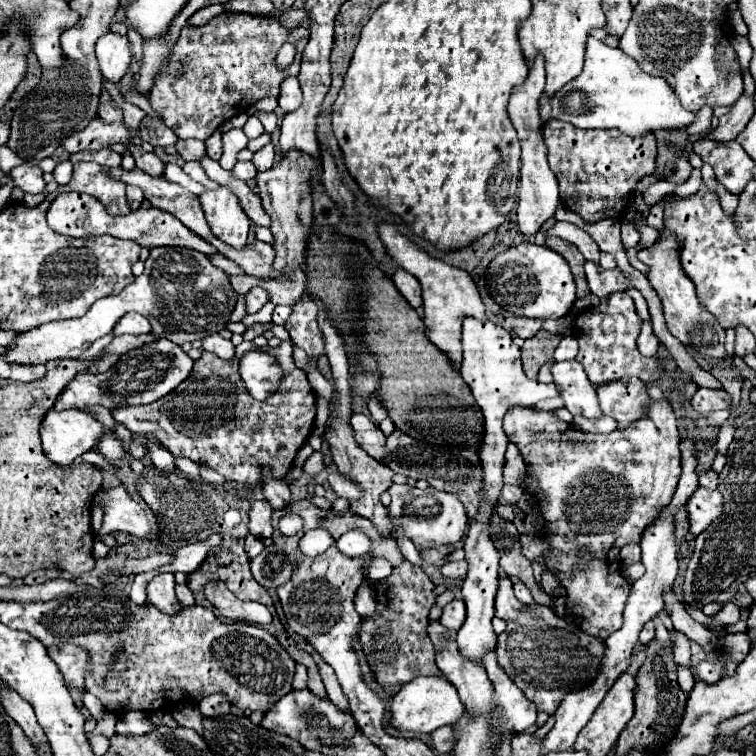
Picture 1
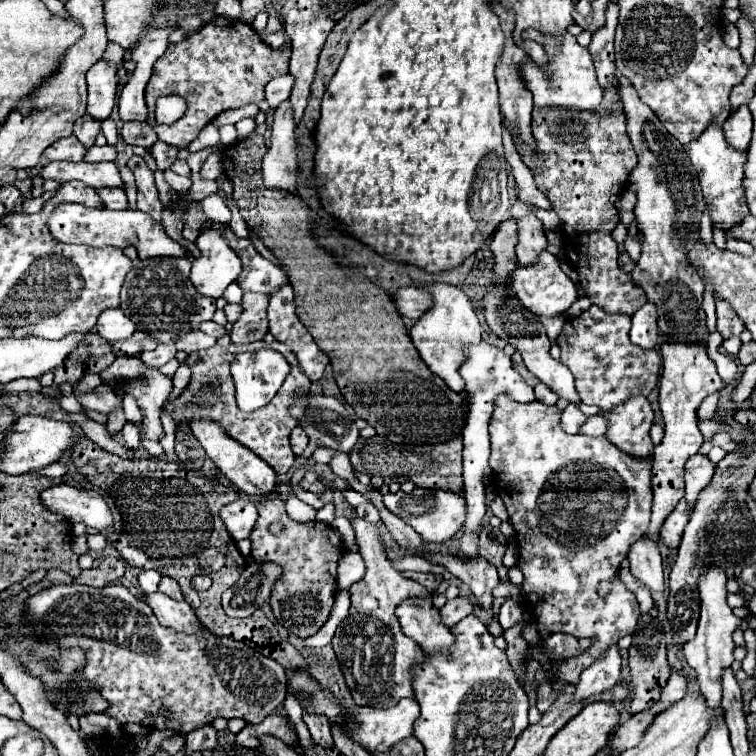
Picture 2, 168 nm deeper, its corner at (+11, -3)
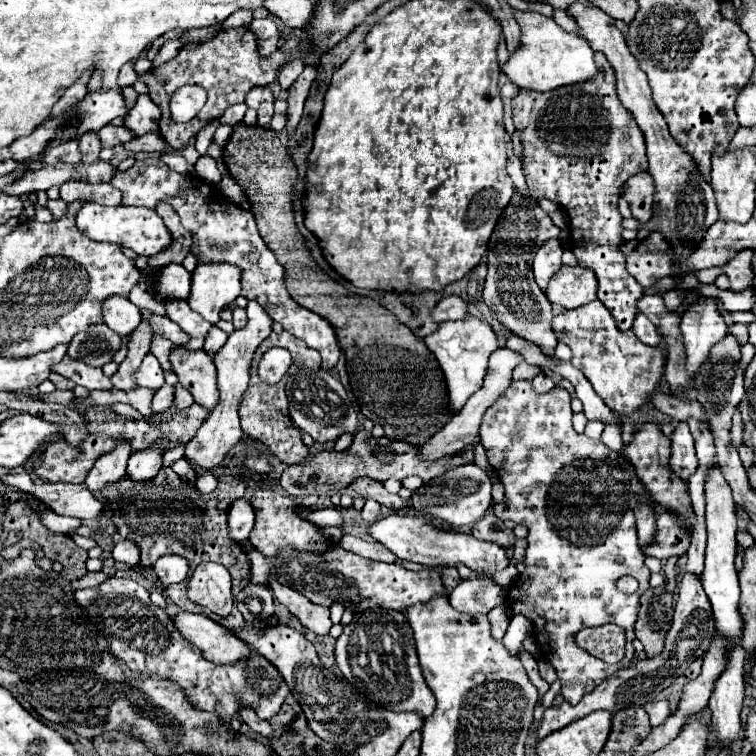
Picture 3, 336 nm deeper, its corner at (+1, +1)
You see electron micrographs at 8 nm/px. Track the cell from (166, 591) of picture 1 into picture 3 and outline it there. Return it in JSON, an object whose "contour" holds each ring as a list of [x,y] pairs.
{"contour":[[[180,612],[174,618],[174,626],[190,644],[202,652],[206,660],[214,664],[230,666],[242,658],[250,658],[248,644],[232,636],[224,626],[216,624],[208,616]]]}

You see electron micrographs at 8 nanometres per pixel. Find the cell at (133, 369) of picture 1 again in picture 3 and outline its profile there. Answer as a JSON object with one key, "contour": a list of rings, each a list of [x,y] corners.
{"contour":[[[148,448],[144,452],[136,452],[130,456],[126,474],[136,482],[152,480],[158,474],[160,466],[162,466],[162,450]]]}

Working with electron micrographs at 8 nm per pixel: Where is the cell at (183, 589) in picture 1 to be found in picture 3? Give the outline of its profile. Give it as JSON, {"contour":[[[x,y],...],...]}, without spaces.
{"contour":[[[166,554],[158,558],[158,562],[154,564],[154,572],[162,586],[178,584],[188,576],[188,562],[186,558],[178,558],[178,554]]]}

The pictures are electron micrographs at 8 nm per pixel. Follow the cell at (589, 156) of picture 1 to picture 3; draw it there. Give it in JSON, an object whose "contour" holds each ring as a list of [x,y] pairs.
{"contour":[[[600,52],[594,54],[594,62],[598,74],[590,82],[578,82],[578,86],[562,86],[562,90],[550,92],[532,92],[520,88],[518,96],[512,100],[512,112],[514,126],[522,142],[522,168],[530,196],[538,200],[544,196],[566,210],[572,234],[572,252],[580,266],[594,270],[598,278],[598,300],[610,310],[610,314],[616,320],[616,326],[622,332],[626,332],[632,328],[632,322],[638,314],[636,302],[644,296],[644,290],[628,274],[624,266],[626,258],[620,252],[622,216],[618,212],[618,198],[628,178],[648,170],[648,160],[640,128],[636,126],[634,118],[624,110],[624,106],[620,106],[612,66]]]}

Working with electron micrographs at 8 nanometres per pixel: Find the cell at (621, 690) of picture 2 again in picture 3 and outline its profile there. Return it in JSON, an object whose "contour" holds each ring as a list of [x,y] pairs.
{"contour":[[[684,574],[682,584],[678,588],[674,620],[666,634],[664,650],[650,660],[644,660],[640,664],[630,664],[628,668],[616,670],[610,678],[606,678],[600,686],[596,686],[594,692],[586,694],[580,700],[580,704],[576,704],[576,706],[570,706],[568,702],[564,702],[558,708],[546,708],[546,716],[540,724],[538,738],[544,738],[544,736],[568,726],[570,722],[580,720],[586,714],[596,712],[596,710],[618,712],[628,706],[646,706],[650,700],[654,700],[656,694],[666,690],[670,684],[674,684],[674,680],[686,672],[686,666],[692,660],[704,656],[704,652],[710,646],[712,636],[714,636],[714,616],[710,614],[710,600],[706,598],[706,594],[702,594],[702,582],[694,574]]]}

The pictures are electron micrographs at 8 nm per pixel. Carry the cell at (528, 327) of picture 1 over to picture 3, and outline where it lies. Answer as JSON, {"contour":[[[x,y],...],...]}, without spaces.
{"contour":[[[514,192],[514,198],[502,212],[502,218],[498,220],[488,242],[488,276],[484,284],[484,302],[496,314],[496,318],[510,332],[538,344],[548,356],[552,356],[556,346],[556,336],[550,328],[554,314],[546,294],[534,282],[530,262],[534,258],[534,250],[554,236],[560,236],[560,228],[552,224],[550,216],[538,206],[538,202],[530,196]]]}

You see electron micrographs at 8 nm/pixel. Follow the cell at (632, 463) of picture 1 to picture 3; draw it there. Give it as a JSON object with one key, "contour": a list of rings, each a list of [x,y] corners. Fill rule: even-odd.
{"contour":[[[518,380],[518,382],[512,382],[510,388],[490,406],[490,410],[486,410],[484,418],[482,418],[482,426],[480,426],[480,444],[486,448],[486,456],[488,456],[488,462],[490,466],[496,470],[500,482],[504,484],[504,504],[506,506],[498,506],[494,504],[494,514],[500,518],[500,520],[514,520],[516,524],[524,524],[528,526],[530,534],[528,534],[528,550],[526,550],[526,560],[524,560],[524,566],[526,570],[520,574],[520,580],[516,580],[516,584],[512,584],[508,588],[508,602],[506,602],[506,608],[514,614],[522,614],[526,616],[532,624],[534,624],[534,638],[538,638],[538,646],[544,654],[546,660],[550,660],[550,664],[554,666],[556,674],[558,674],[558,680],[562,682],[562,696],[566,702],[572,702],[572,704],[578,704],[582,700],[584,694],[588,694],[590,690],[594,690],[602,680],[606,680],[610,674],[614,674],[618,670],[618,666],[608,666],[604,664],[602,660],[594,658],[592,654],[588,654],[586,650],[578,648],[578,644],[574,642],[574,636],[578,630],[586,628],[586,626],[602,626],[602,624],[618,624],[626,630],[626,656],[624,660],[620,662],[624,668],[630,666],[632,658],[634,658],[634,648],[632,648],[632,640],[634,640],[634,622],[636,622],[636,616],[638,616],[638,598],[640,594],[648,588],[648,580],[650,580],[650,570],[644,566],[644,554],[638,546],[638,536],[636,536],[636,518],[634,518],[634,506],[638,502],[638,496],[644,492],[644,486],[640,484],[640,480],[636,478],[636,482],[588,482],[586,478],[596,478],[596,476],[588,476],[588,468],[584,468],[584,476],[580,476],[582,472],[578,472],[578,466],[580,462],[584,460],[606,460],[606,458],[612,458],[612,450],[608,446],[604,446],[600,440],[590,440],[588,436],[580,436],[574,432],[572,428],[572,422],[570,422],[570,416],[572,416],[572,410],[570,410],[570,394],[568,390],[564,388],[552,388],[550,392],[546,394],[536,394],[530,386],[528,380]],[[622,576],[634,576],[638,582],[640,582],[640,588],[638,592],[634,594],[622,594],[618,588],[616,588],[616,582],[622,578]]]}

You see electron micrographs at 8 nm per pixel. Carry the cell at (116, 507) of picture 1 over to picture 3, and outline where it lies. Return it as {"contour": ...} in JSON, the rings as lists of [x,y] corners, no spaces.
{"contour":[[[4,474],[2,482],[34,494],[50,510],[54,510],[56,514],[62,514],[62,516],[98,518],[102,512],[102,502],[98,502],[84,484],[68,484],[68,482],[32,484],[32,480],[26,474],[20,474],[20,476]]]}

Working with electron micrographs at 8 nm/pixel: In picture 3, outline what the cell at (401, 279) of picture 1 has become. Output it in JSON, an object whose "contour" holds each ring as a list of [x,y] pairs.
{"contour":[[[448,296],[438,302],[438,306],[432,312],[432,318],[436,322],[444,322],[444,320],[466,318],[466,314],[468,314],[468,304],[458,296]]]}

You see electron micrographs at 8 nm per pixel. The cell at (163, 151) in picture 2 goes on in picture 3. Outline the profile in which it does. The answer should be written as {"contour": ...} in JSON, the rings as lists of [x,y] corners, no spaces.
{"contour":[[[146,134],[146,136],[140,136],[140,138],[126,142],[124,148],[128,152],[160,152],[162,154],[166,148],[166,142],[158,134]]]}

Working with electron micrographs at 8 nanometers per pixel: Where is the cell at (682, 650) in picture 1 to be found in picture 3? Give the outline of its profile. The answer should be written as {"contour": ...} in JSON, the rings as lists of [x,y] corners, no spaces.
{"contour":[[[668,700],[650,702],[650,704],[644,706],[644,708],[647,714],[650,714],[650,724],[652,724],[652,726],[662,724],[662,722],[672,714],[672,708],[670,708],[670,702],[668,702]]]}

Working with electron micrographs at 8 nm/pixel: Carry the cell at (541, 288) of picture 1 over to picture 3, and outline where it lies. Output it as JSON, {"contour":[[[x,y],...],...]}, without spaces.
{"contour":[[[562,266],[558,274],[552,276],[548,284],[548,300],[564,308],[580,308],[596,300],[598,280],[590,268],[582,266]]]}

